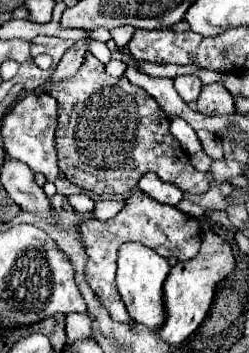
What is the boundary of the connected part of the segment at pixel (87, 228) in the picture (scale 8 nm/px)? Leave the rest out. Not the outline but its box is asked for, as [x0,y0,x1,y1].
[78,191,202,329]

